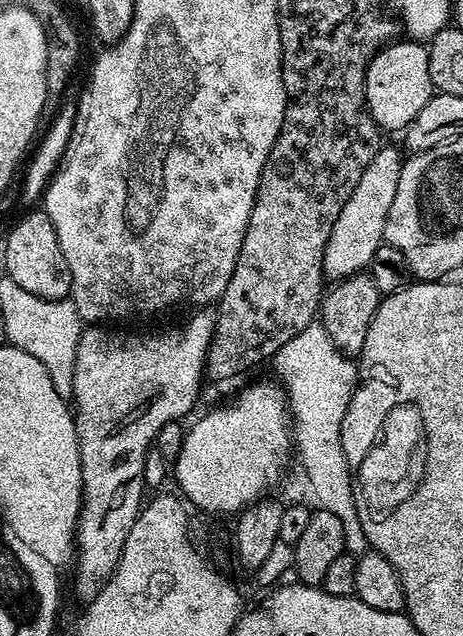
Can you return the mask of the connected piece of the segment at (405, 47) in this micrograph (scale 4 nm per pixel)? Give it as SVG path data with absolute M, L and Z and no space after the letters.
M394 41L378 51L365 74L365 104L382 132L404 132L435 93L429 68L429 48L421 41Z

